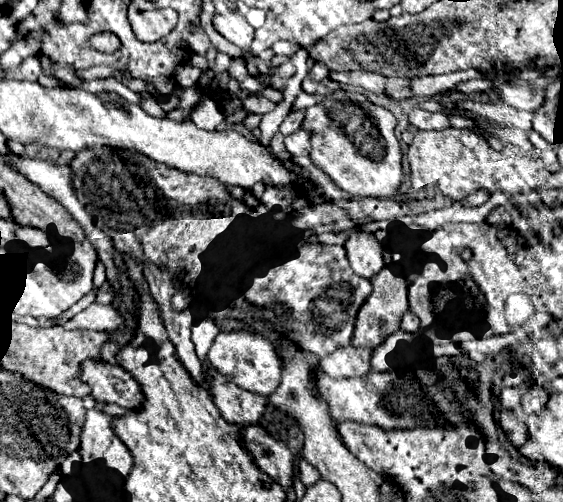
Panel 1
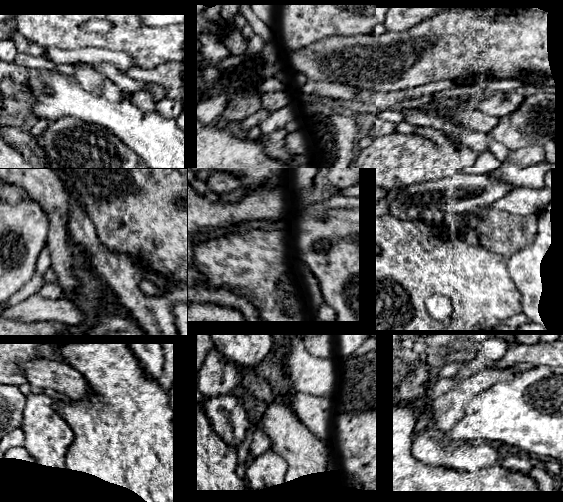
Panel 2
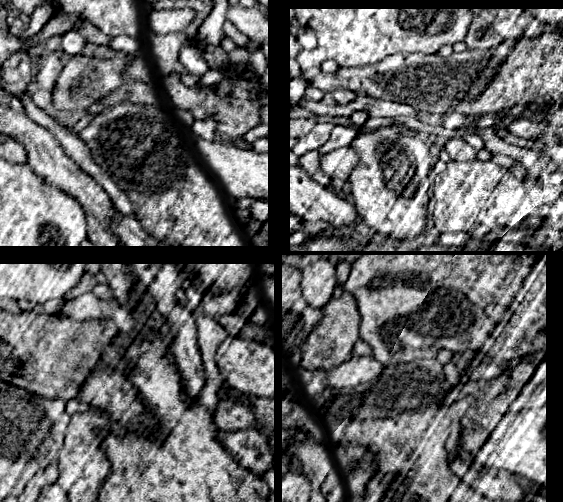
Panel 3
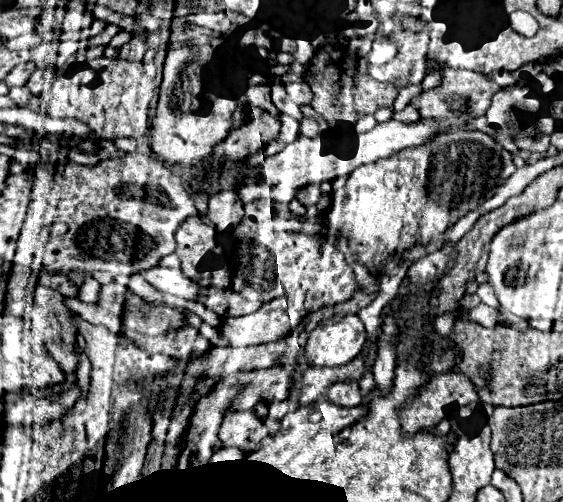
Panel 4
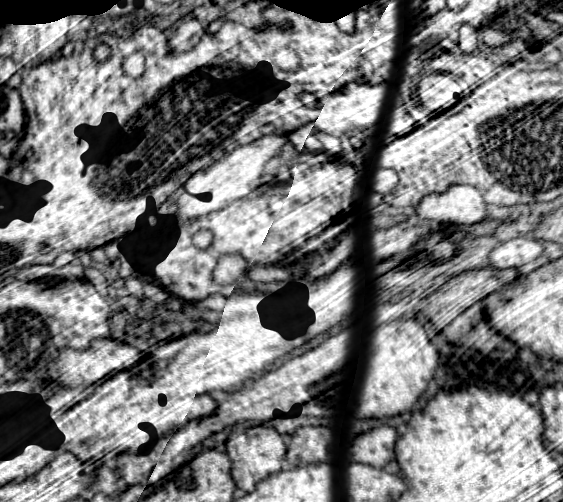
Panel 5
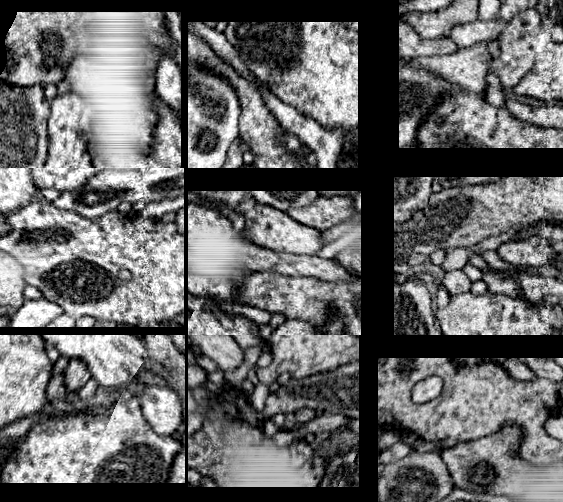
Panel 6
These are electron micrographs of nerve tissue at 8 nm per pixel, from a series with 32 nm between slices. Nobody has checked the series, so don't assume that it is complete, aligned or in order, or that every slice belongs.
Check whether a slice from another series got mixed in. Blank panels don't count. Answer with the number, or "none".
5

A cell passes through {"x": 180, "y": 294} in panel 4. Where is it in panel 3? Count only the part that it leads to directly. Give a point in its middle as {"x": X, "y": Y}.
{"x": 358, "y": 370}

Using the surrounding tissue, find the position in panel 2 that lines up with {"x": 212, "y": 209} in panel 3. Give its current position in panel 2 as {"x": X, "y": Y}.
{"x": 153, "y": 216}

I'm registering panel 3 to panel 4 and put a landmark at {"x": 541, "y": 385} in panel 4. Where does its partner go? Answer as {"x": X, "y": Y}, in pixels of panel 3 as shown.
{"x": 19, "y": 370}

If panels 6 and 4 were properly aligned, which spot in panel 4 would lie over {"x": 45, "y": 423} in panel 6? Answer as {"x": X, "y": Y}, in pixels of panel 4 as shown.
{"x": 328, "y": 234}

